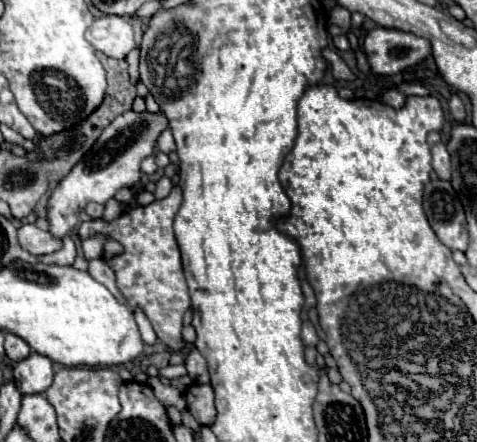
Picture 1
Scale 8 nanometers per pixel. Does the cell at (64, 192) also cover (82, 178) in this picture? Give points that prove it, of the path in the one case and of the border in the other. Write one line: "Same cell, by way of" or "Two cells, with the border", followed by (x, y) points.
Same cell, by way of (78, 187)

